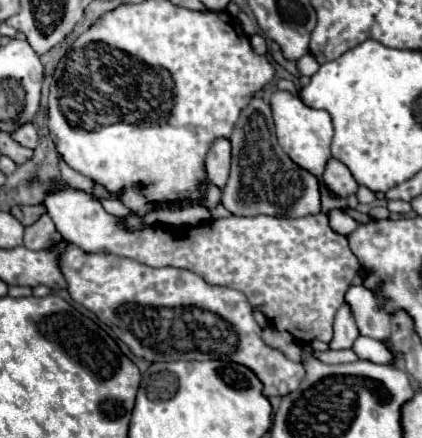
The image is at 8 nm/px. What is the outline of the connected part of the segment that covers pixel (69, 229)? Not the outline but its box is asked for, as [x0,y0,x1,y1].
[43,188,361,344]

